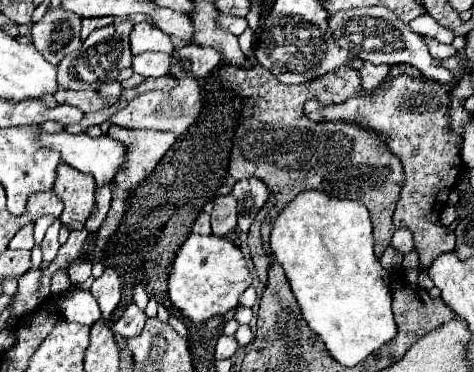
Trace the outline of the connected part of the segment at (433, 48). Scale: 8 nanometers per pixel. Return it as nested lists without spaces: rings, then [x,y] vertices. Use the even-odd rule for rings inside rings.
[[[424,36],[424,40],[426,40],[428,48],[430,48],[432,58],[444,60],[444,58],[450,58],[450,56],[454,56],[454,54],[456,54],[456,48],[454,48],[454,46],[450,46],[450,44],[440,44],[440,42],[436,42],[434,38],[428,38],[428,36]]]

